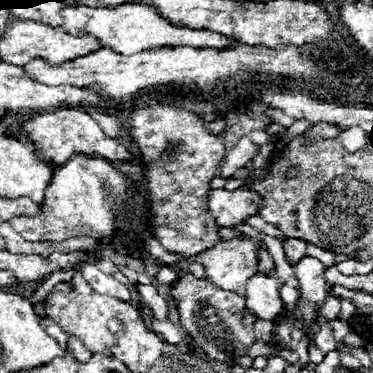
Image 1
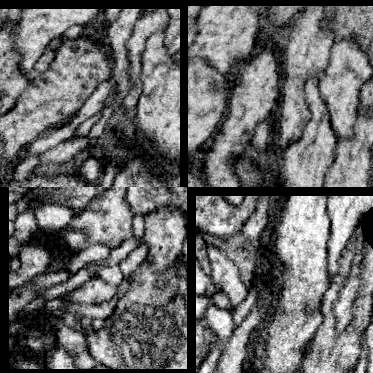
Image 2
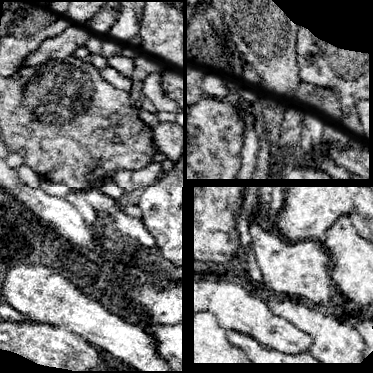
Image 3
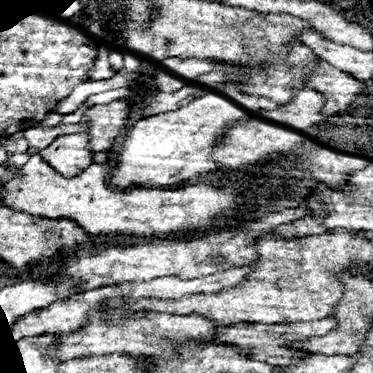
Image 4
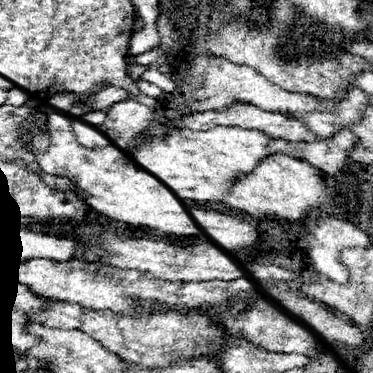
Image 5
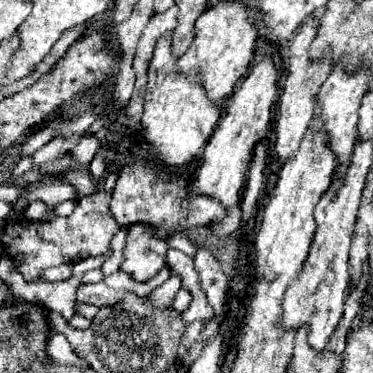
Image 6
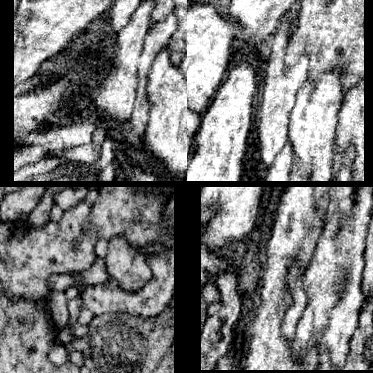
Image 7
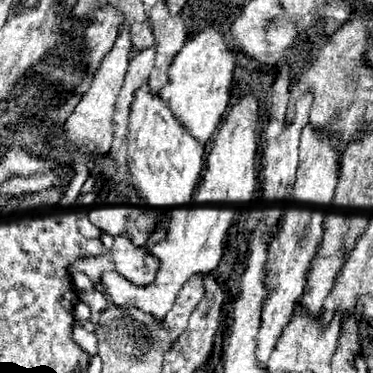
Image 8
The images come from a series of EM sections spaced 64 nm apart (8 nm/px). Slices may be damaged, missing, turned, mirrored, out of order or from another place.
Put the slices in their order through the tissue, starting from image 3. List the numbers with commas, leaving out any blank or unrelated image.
3, 1, 2, 6, 7, 8, 5, 4

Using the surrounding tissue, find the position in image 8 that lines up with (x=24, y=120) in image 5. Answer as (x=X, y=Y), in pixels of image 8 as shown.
(x=113, y=341)

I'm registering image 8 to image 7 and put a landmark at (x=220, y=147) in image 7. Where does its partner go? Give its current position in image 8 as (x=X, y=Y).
(x=230, y=170)

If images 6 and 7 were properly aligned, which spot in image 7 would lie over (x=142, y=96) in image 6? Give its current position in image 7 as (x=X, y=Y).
(x=152, y=92)

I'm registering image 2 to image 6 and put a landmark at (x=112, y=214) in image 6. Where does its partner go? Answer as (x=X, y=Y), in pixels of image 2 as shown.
(x=122, y=213)

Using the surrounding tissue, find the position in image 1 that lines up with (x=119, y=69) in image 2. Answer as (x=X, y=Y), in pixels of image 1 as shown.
(x=72, y=266)

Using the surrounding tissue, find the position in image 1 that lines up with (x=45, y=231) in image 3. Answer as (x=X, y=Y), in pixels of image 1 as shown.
(x=295, y=78)

